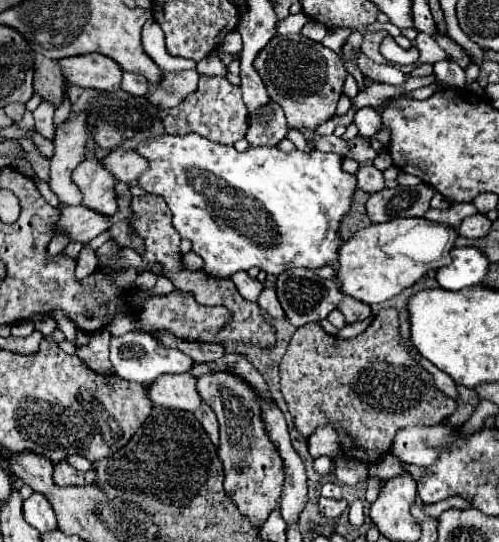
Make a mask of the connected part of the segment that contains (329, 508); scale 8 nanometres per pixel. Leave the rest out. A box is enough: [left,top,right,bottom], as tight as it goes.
[318,498,348,520]

